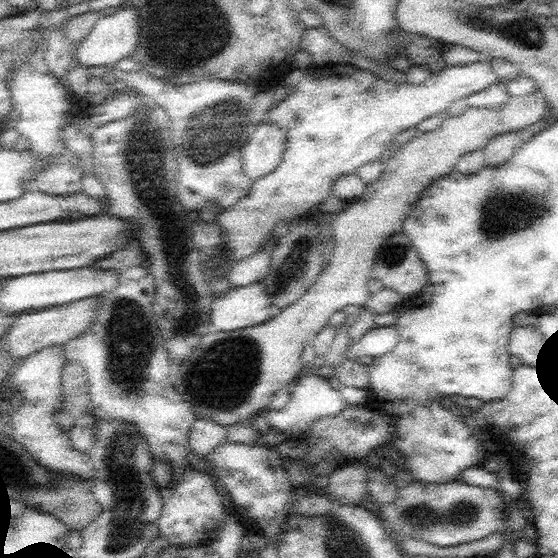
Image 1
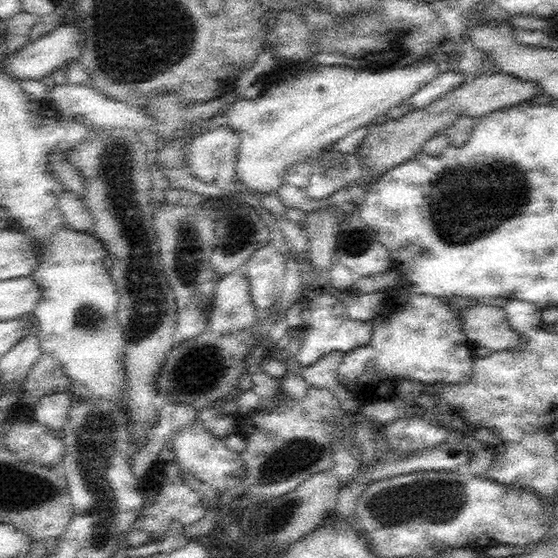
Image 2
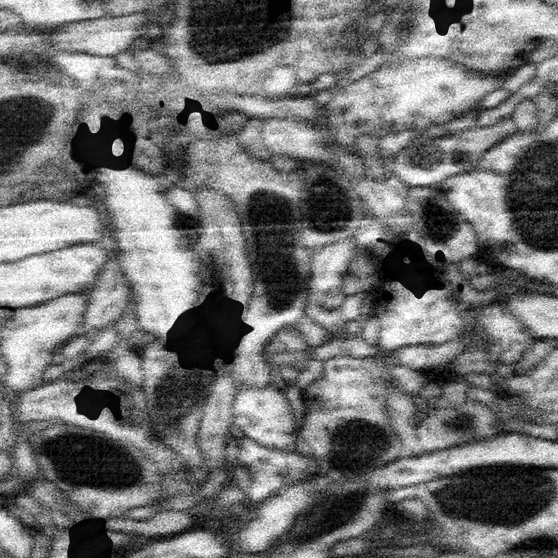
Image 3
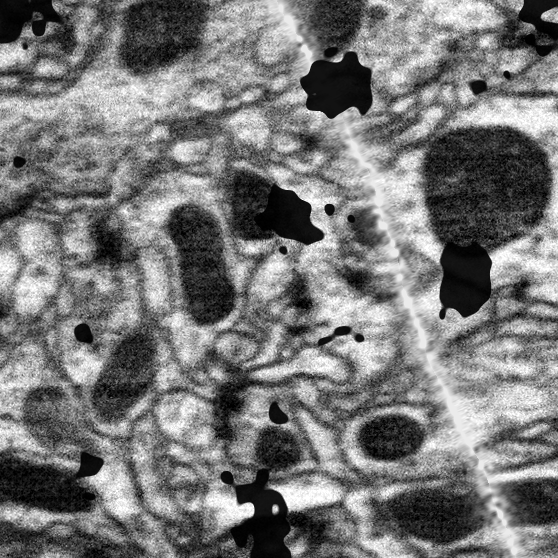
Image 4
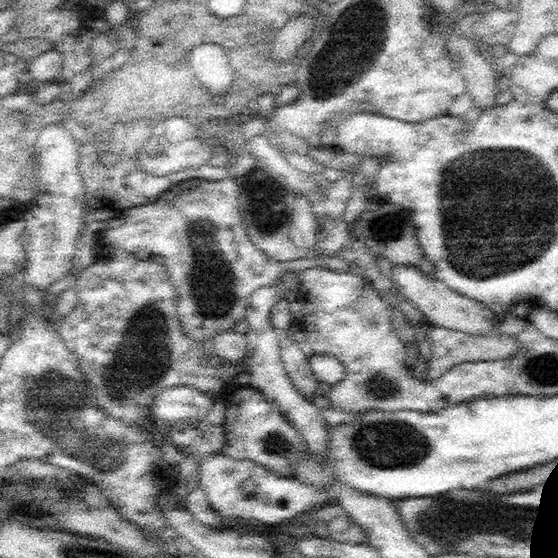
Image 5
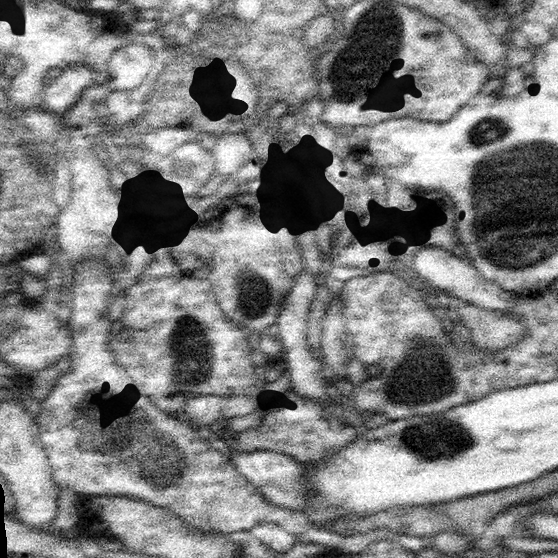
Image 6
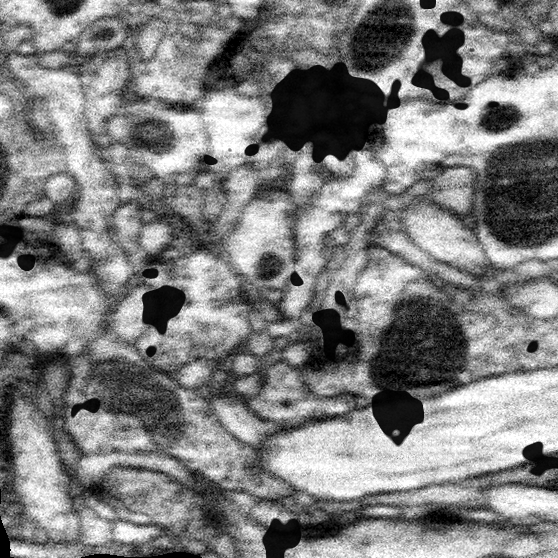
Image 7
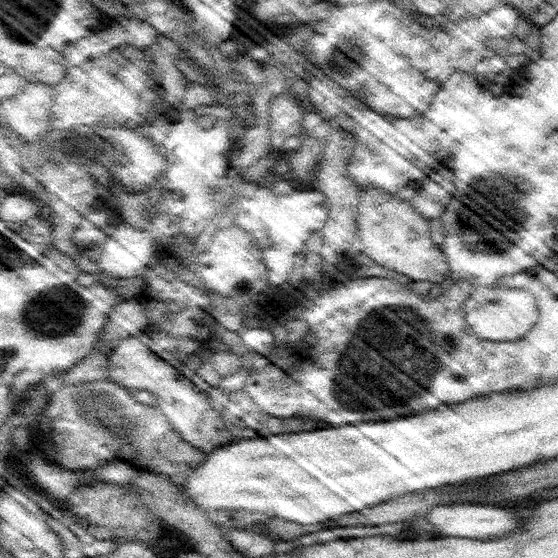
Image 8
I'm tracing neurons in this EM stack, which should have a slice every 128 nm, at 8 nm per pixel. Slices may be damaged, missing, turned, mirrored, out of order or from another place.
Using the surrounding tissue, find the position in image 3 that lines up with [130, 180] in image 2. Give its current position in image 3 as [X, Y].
[220, 156]

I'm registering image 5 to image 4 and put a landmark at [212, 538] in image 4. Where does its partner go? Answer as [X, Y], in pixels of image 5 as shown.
[212, 540]

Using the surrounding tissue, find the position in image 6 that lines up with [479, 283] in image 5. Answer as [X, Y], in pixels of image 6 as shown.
[516, 273]

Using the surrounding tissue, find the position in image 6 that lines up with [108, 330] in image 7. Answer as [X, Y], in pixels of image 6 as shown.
[103, 364]

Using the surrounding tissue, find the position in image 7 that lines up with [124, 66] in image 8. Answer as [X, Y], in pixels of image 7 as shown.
[158, 45]

